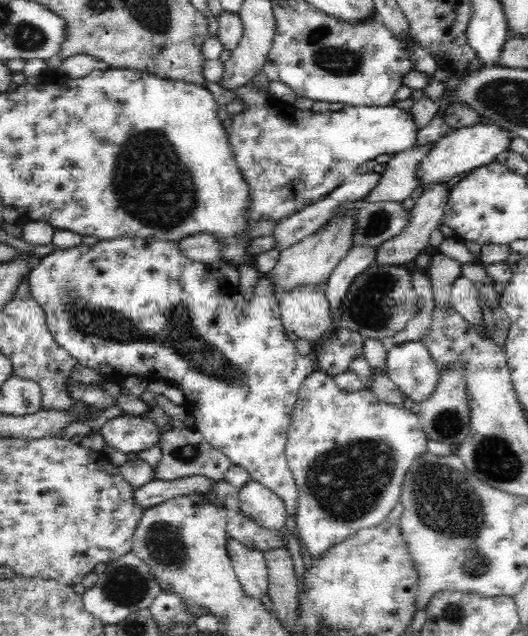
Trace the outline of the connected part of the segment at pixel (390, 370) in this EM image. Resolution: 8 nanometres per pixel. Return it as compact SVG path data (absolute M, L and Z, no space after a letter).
M419 340L395 343L389 347L385 353L385 369L390 380L397 384L399 391L405 393L408 404L421 403L433 393L440 371L436 361L428 353L427 347Z

